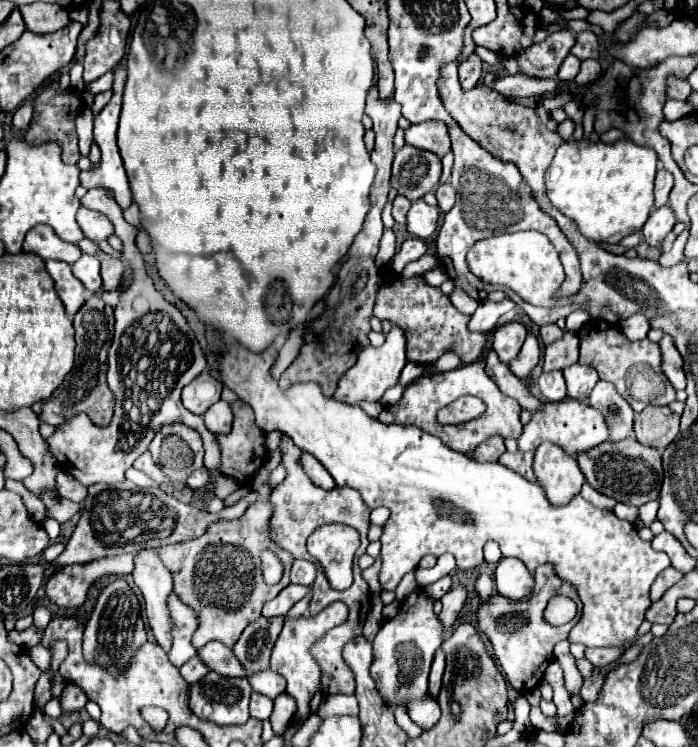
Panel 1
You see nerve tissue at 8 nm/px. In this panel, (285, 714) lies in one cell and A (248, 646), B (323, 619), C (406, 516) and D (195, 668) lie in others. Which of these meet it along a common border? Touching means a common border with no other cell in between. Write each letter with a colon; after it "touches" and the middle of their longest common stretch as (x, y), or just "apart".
A: apart
B: touches (295, 704)
C: apart
D: apart

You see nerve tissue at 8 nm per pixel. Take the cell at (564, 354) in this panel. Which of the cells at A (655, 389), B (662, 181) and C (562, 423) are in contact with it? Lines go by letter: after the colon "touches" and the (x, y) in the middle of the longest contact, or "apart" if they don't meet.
A: touches (579, 346)
B: apart
C: apart

